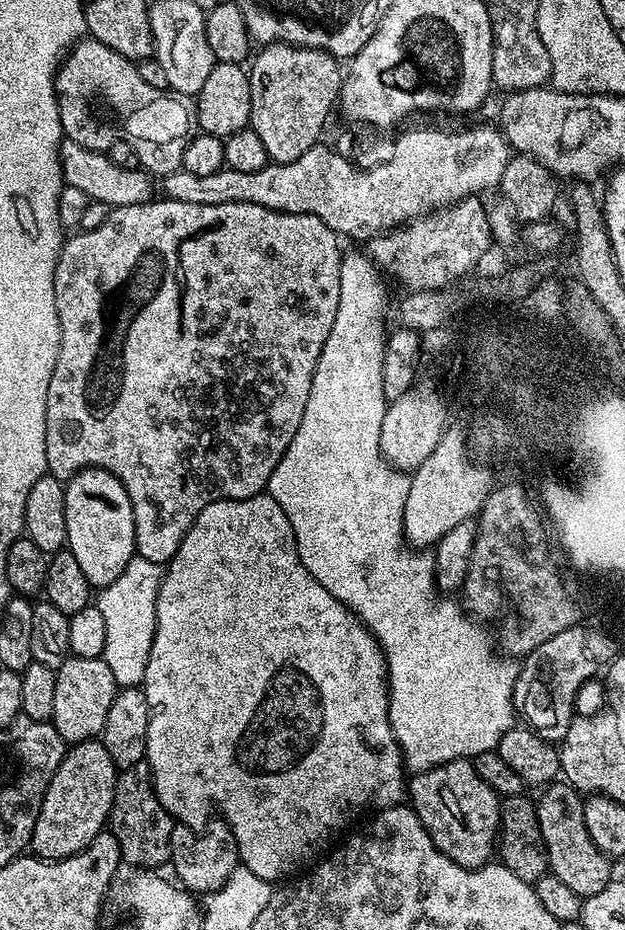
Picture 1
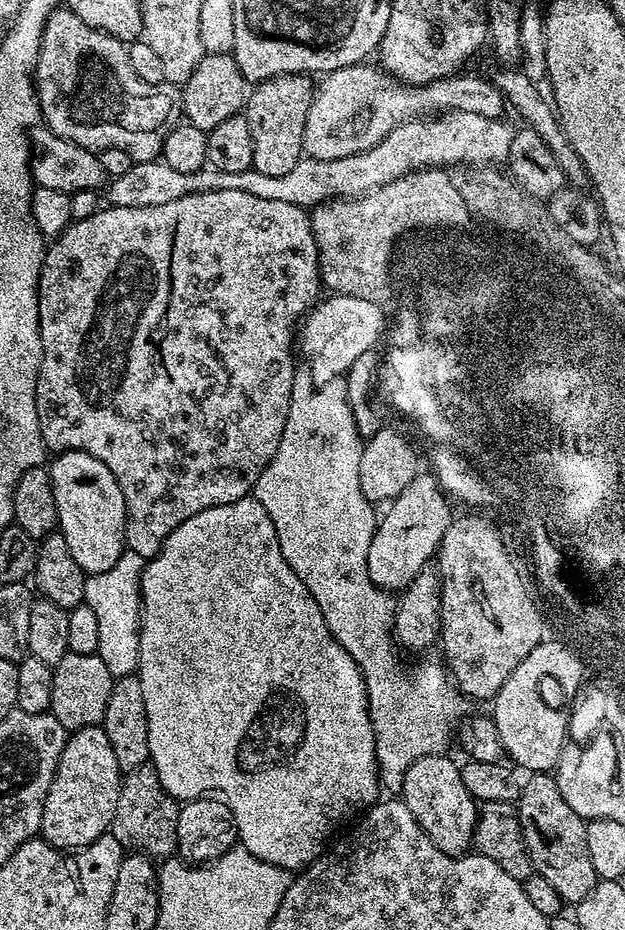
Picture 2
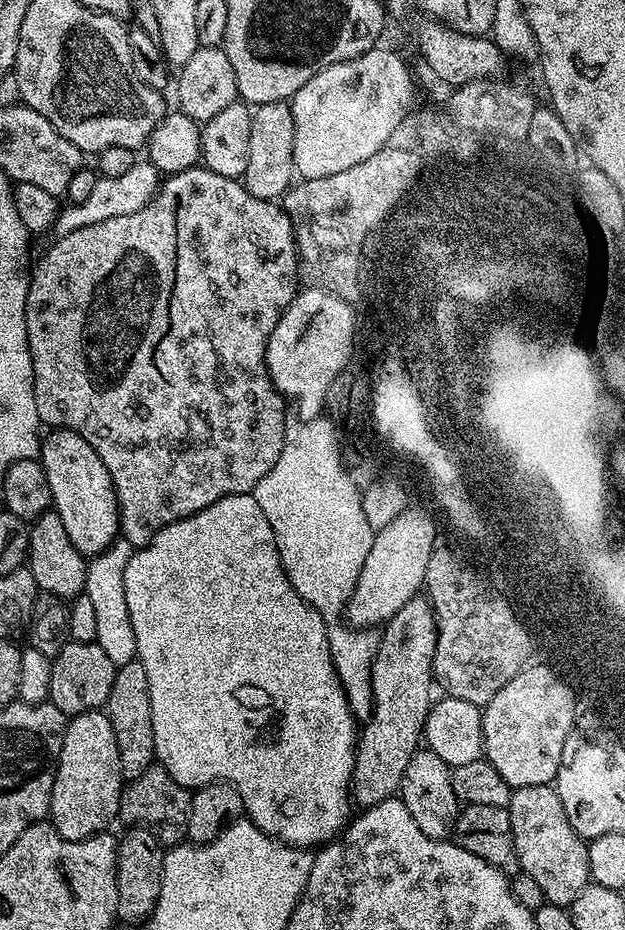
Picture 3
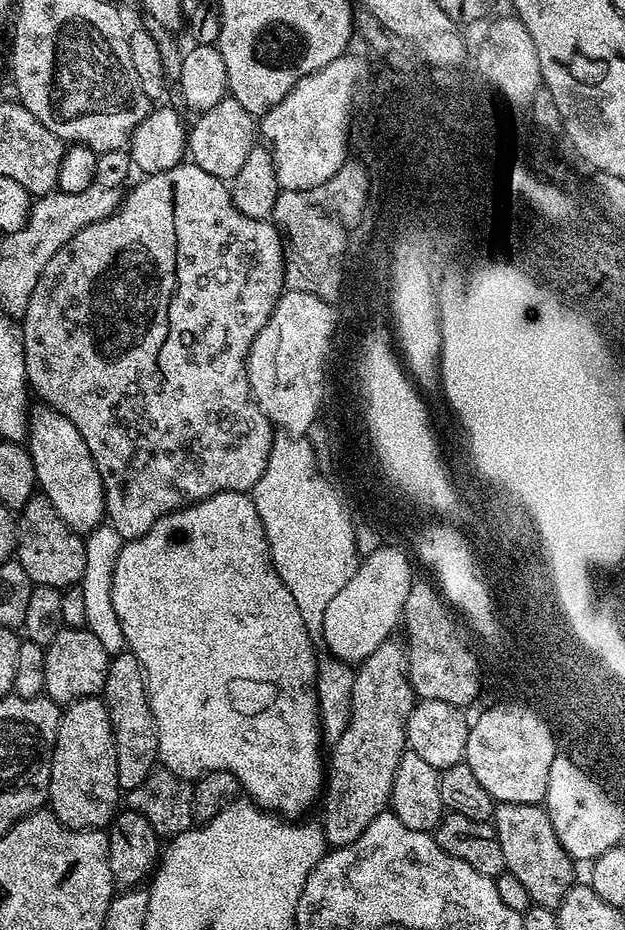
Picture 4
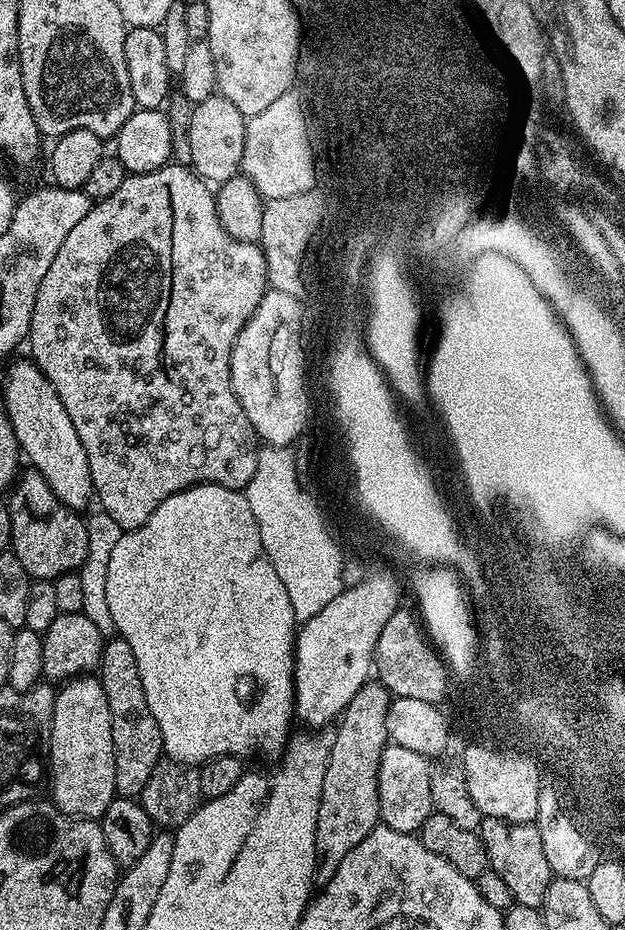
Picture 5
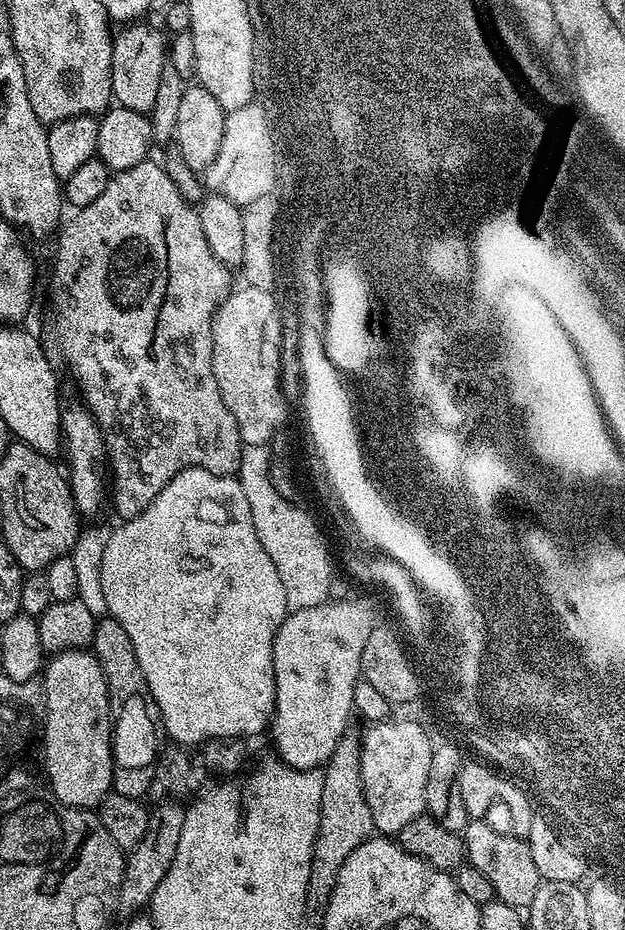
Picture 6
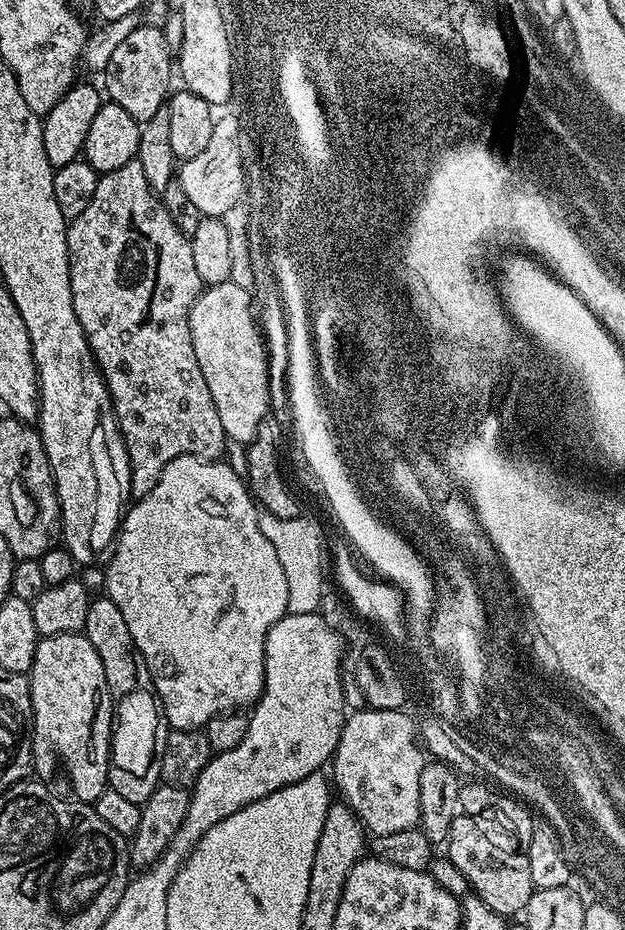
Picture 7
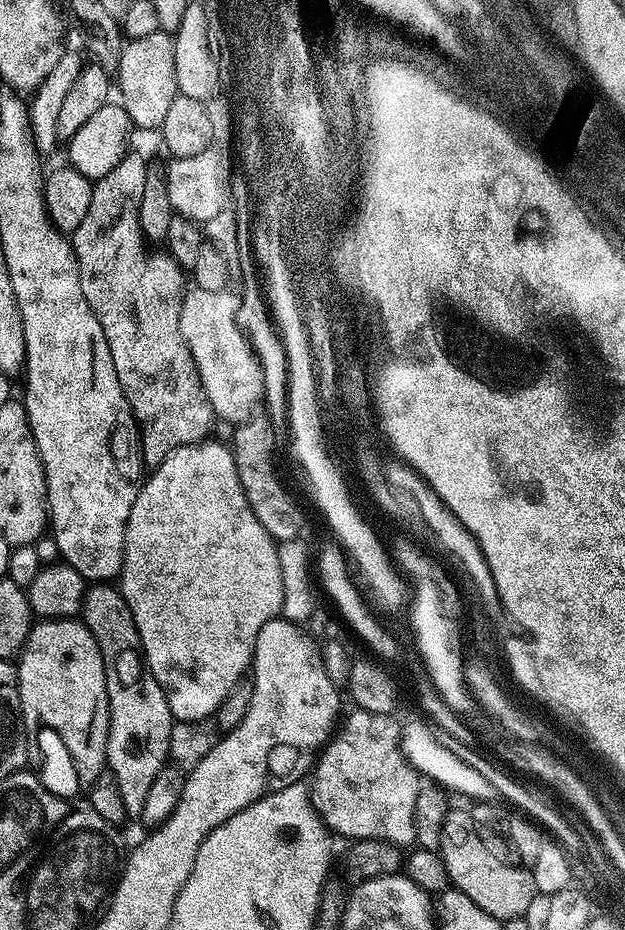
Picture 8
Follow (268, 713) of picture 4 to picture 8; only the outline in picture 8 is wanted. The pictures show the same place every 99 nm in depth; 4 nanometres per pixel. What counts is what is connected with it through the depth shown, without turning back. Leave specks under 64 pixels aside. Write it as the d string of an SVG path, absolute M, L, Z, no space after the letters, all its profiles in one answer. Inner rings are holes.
M201 442L187 444L173 450L161 464L151 469L152 477L145 479L140 485L140 493L130 510L130 518L124 535L124 565L120 568L118 587L126 598L126 606L130 606L130 614L134 614L134 626L138 626L138 638L144 651L144 660L148 669L154 674L158 686L166 694L166 702L170 706L173 717L182 720L206 720L218 710L221 702L228 697L230 690L245 679L252 666L252 655L256 649L256 639L266 626L266 622L280 616L282 606L282 566L276 553L278 544L272 535L254 518L254 510L250 510L250 502L246 502L246 494L242 490L242 482L238 482L238 470L232 457L232 449L227 443L212 444Z

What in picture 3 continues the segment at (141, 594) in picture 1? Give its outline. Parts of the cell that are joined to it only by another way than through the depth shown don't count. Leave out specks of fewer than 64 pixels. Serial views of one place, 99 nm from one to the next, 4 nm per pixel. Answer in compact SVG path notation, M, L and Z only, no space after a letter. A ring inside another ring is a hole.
M117 538L107 550L91 557L88 560L83 590L83 595L88 596L90 603L94 605L98 625L98 634L94 643L102 646L102 651L110 657L110 662L118 666L137 659L134 626L130 626L130 612L126 610L126 586L124 585L126 562L130 562L133 551L133 546L128 540Z

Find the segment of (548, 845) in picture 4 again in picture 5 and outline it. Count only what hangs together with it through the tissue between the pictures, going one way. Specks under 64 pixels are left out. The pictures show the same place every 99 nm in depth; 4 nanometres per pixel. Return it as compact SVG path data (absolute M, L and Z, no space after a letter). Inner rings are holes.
M485 816L480 821L478 831L488 855L488 867L493 868L505 880L506 886L510 886L510 894L514 894L516 903L540 908L554 873L550 862L546 860L542 836L536 824L510 824L507 820Z

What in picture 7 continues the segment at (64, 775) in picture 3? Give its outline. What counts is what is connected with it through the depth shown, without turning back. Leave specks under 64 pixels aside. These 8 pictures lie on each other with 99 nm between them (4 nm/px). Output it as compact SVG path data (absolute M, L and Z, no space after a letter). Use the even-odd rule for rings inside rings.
M79 632L45 636L38 642L28 685L32 691L34 713L32 750L35 767L46 767L52 760L52 752L56 752L68 771L71 795L77 801L95 805L96 799L109 788L114 723L114 701L98 650L94 650L94 646L90 646L88 639Z

